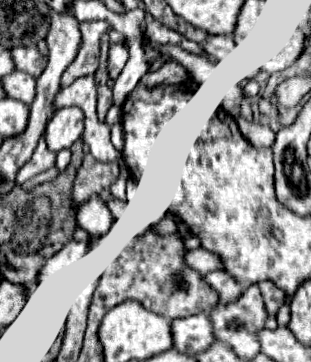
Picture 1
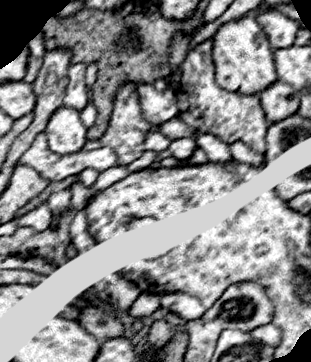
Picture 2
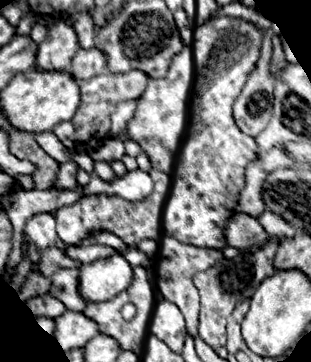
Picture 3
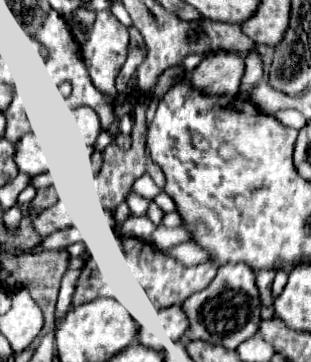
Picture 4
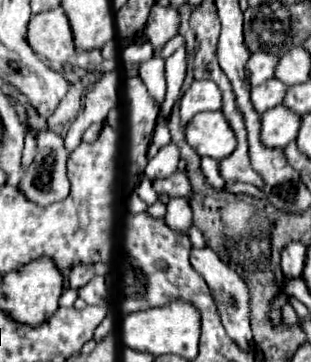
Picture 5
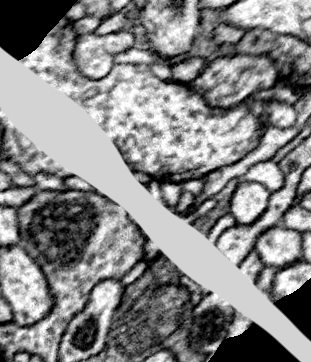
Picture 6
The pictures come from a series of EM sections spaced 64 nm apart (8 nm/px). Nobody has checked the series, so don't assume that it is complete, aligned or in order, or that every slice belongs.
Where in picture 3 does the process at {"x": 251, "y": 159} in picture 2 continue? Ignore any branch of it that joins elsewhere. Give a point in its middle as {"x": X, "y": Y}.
{"x": 120, "y": 114}

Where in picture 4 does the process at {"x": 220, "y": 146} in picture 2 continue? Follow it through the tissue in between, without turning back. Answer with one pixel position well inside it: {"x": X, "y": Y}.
{"x": 168, "y": 238}

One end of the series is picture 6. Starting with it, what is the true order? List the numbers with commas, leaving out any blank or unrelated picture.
6, 5, 1, 2, 4, 3

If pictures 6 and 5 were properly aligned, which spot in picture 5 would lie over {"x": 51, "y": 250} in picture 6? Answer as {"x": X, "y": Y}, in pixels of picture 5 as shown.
{"x": 134, "y": 293}

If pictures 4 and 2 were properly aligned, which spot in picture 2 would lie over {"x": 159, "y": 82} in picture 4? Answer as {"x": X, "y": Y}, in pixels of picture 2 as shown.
{"x": 73, "y": 220}

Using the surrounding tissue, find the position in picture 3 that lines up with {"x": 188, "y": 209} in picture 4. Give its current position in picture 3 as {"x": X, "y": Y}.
{"x": 159, "y": 142}

